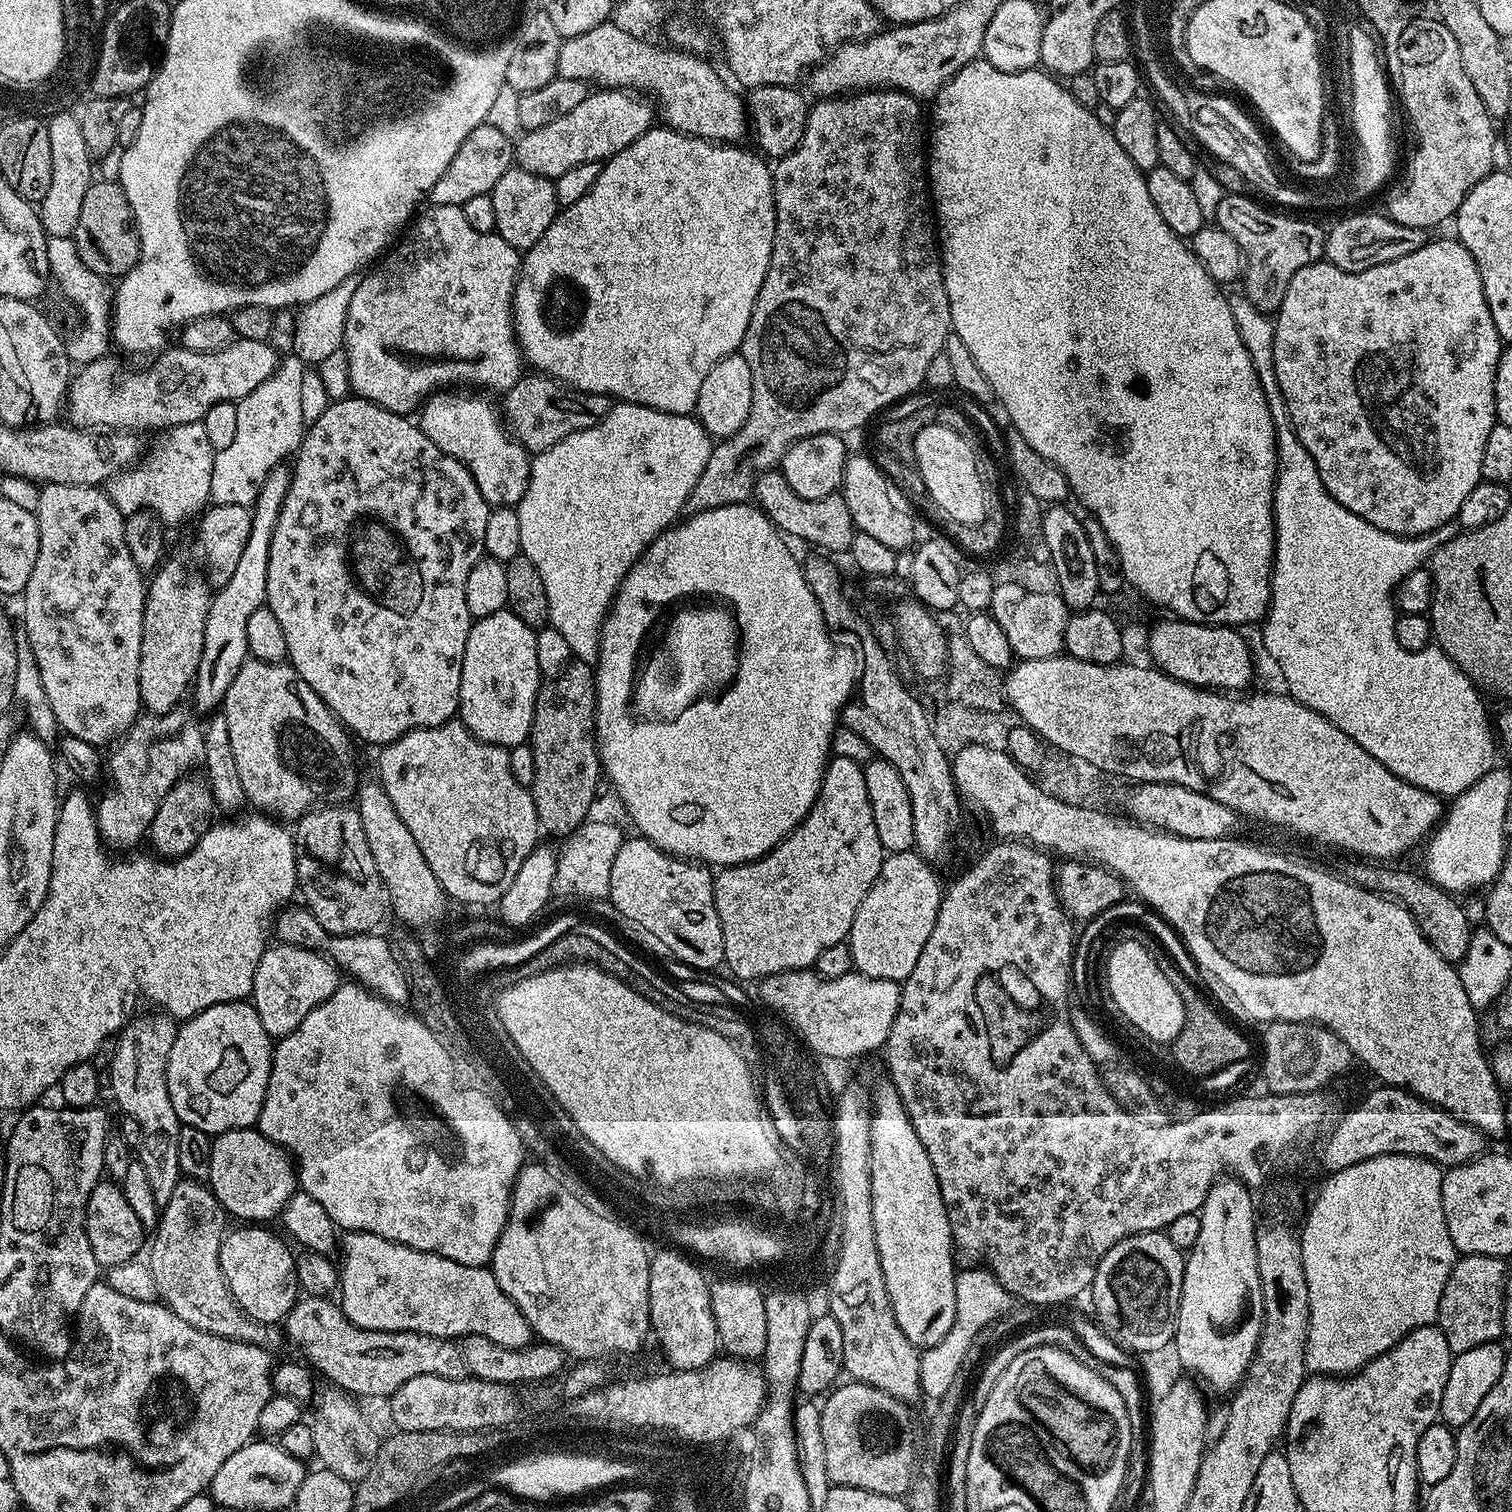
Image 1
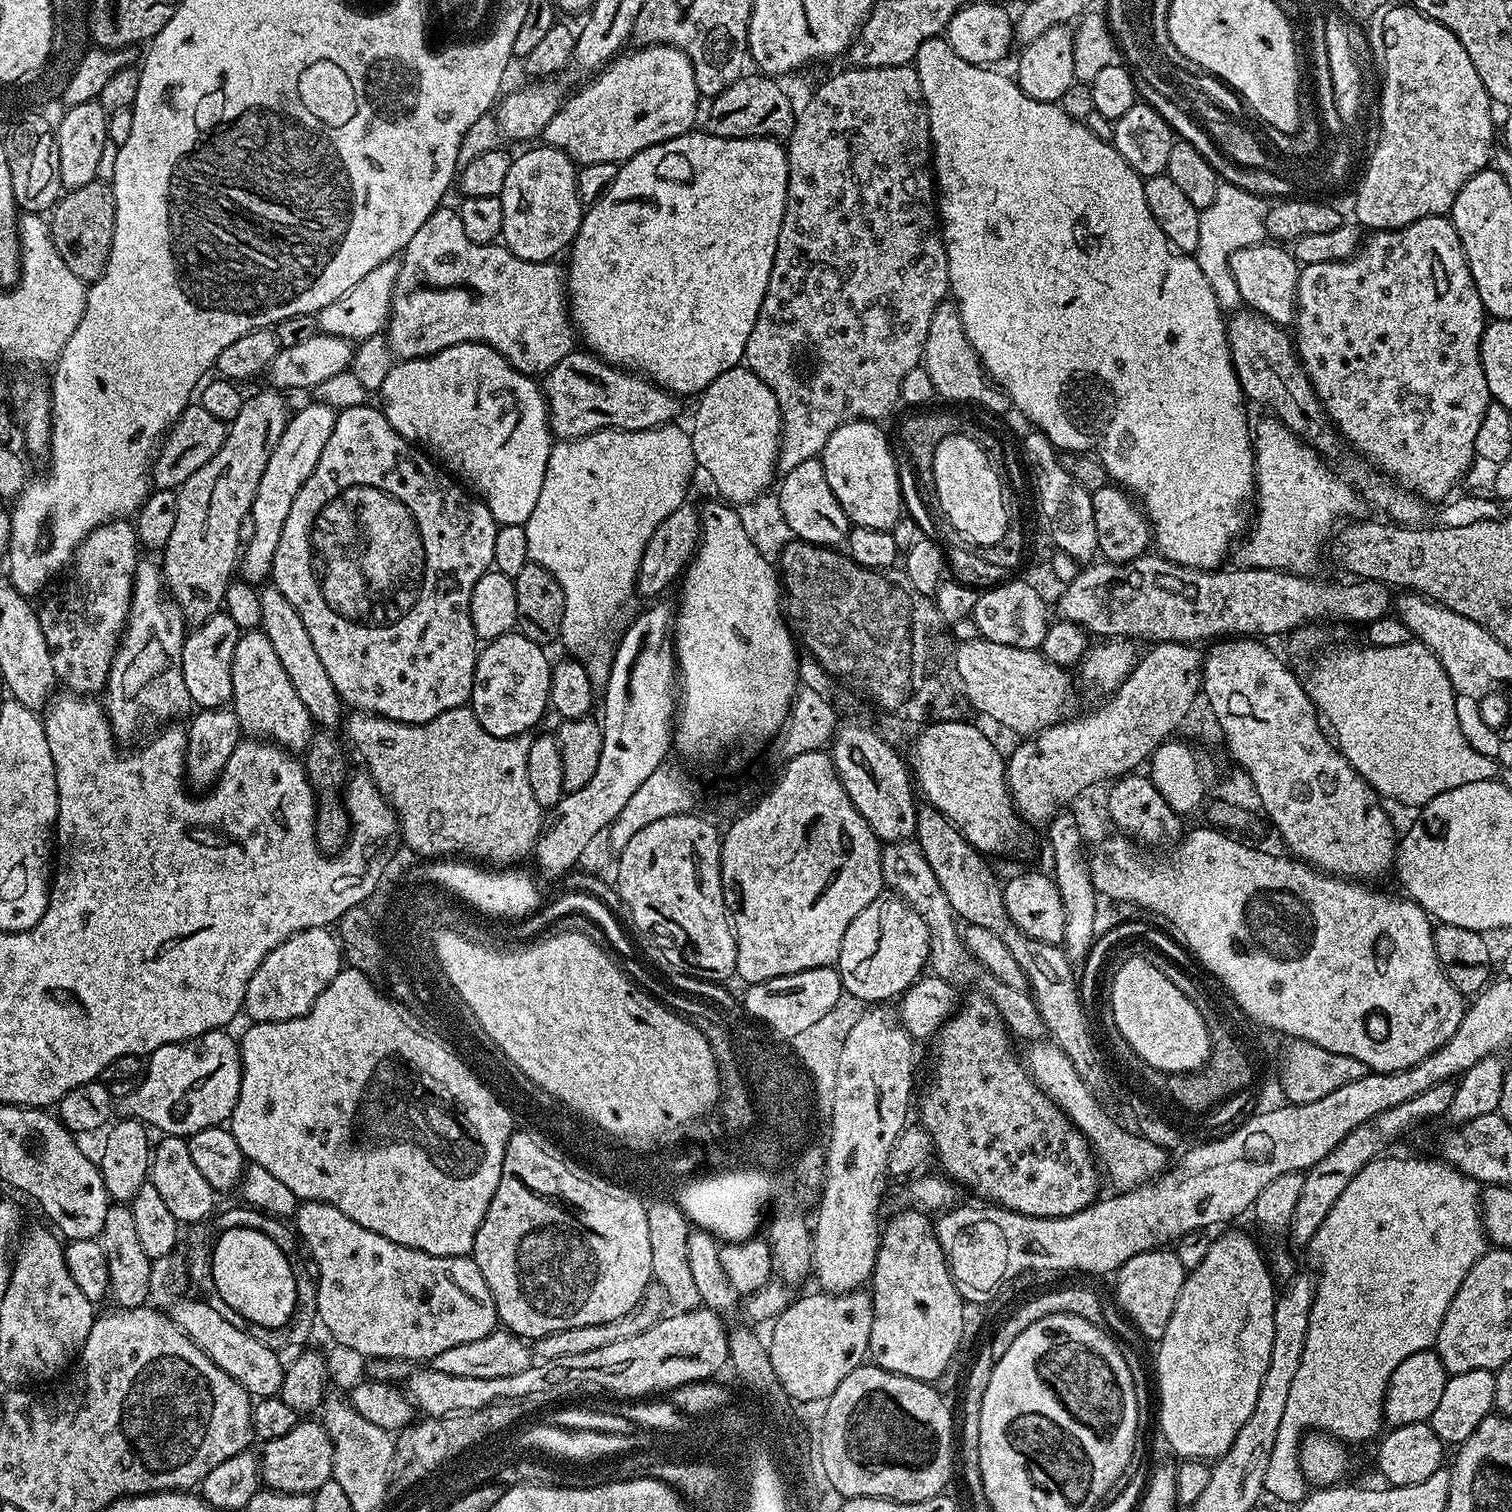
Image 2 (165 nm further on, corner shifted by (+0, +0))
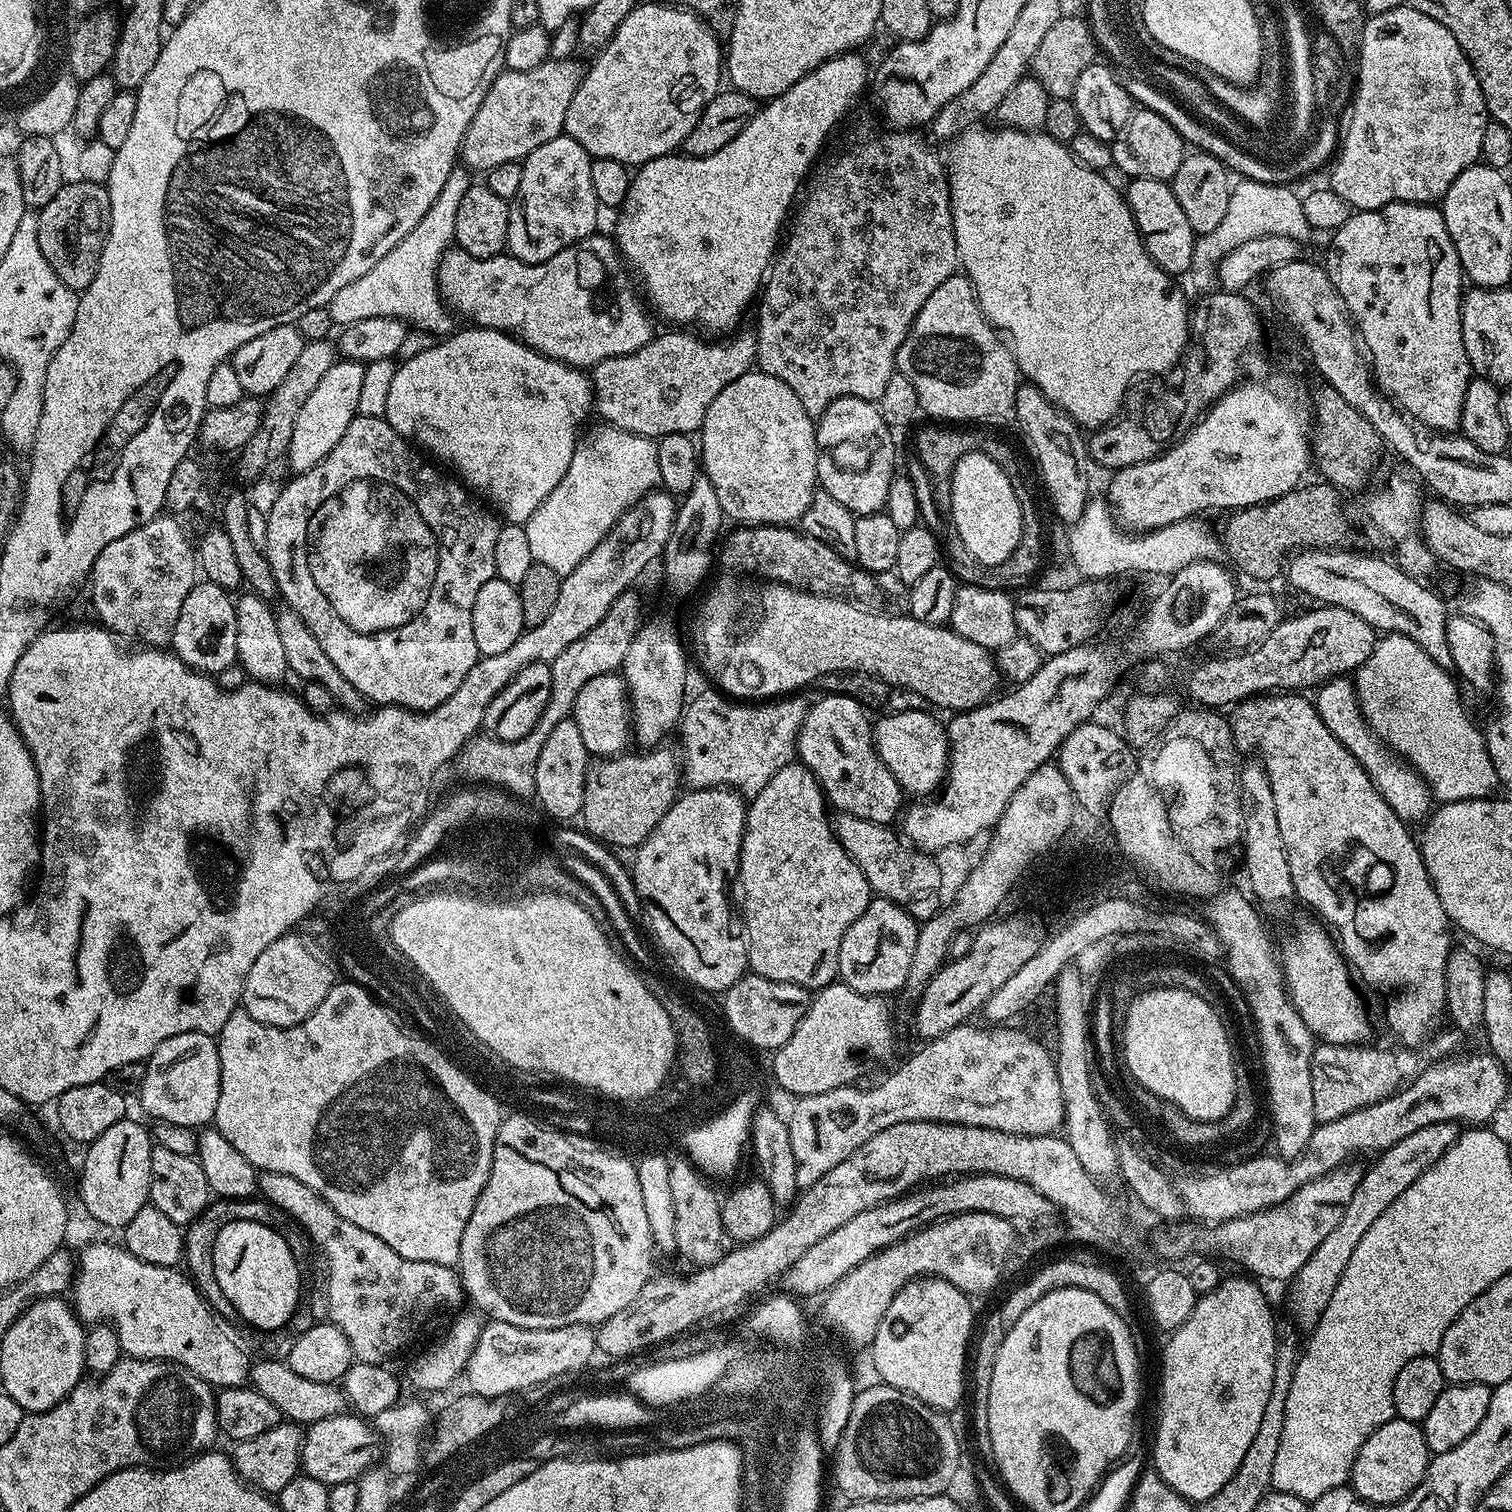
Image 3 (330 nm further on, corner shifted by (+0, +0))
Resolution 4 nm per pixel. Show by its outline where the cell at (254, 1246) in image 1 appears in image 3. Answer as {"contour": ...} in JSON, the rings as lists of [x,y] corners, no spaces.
{"contour":[[[235,1218],[228,1225],[222,1226],[217,1234],[213,1248],[215,1277],[222,1293],[226,1294],[235,1315],[244,1319],[252,1328],[261,1328],[272,1332],[280,1328],[296,1312],[296,1303],[300,1300],[300,1264],[291,1252],[288,1240],[280,1237],[272,1228],[259,1224],[256,1220]]]}

